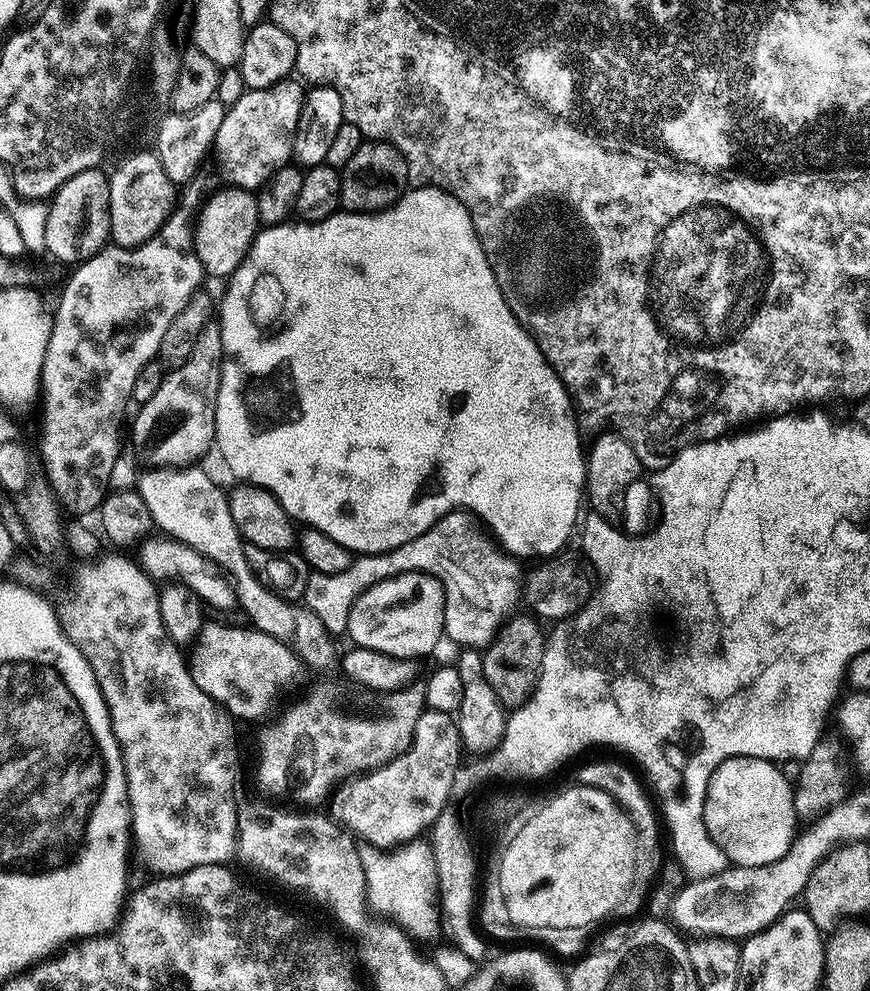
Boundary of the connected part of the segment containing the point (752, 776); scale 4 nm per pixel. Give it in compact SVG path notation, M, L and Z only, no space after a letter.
M735 756L722 762L710 778L704 799L706 830L733 865L766 866L778 862L798 835L794 784L776 768L771 760Z

